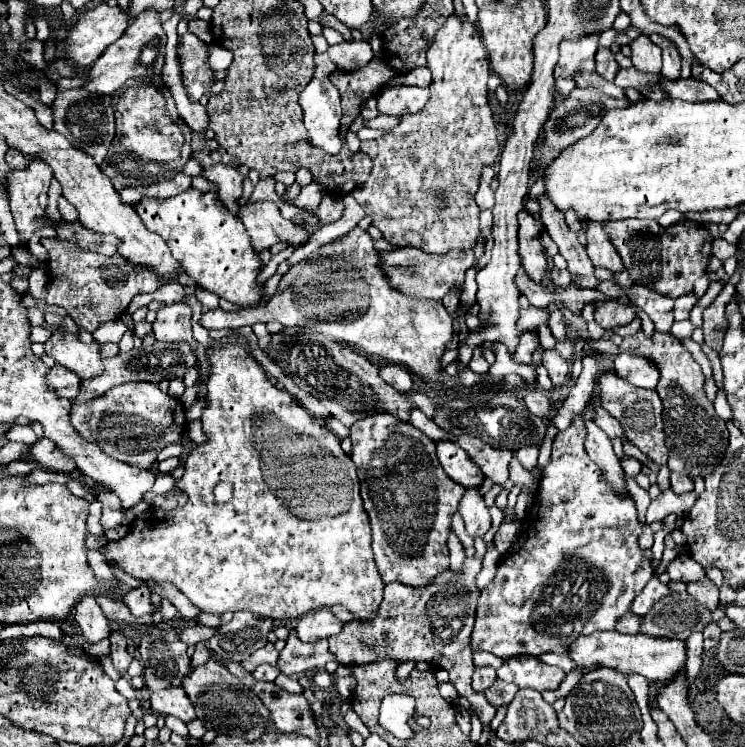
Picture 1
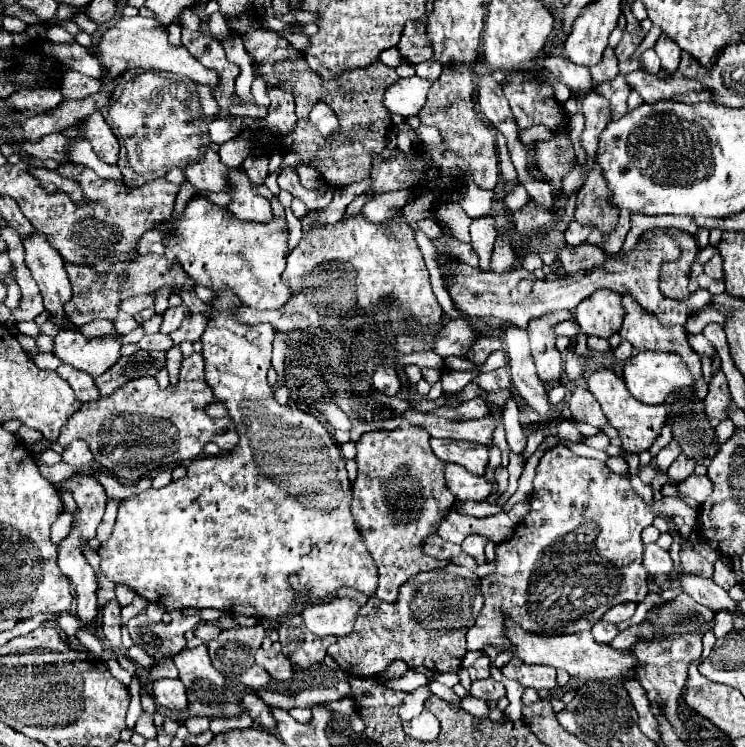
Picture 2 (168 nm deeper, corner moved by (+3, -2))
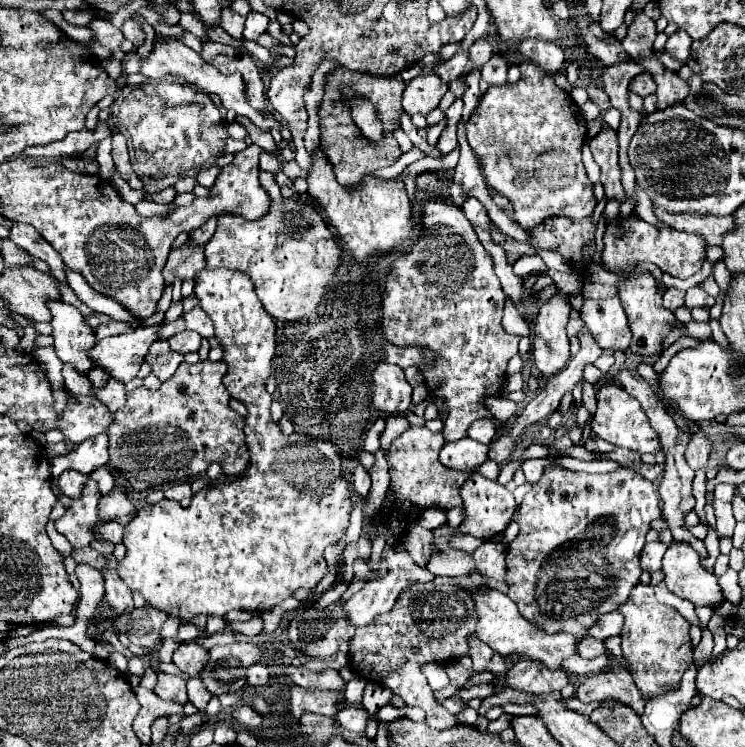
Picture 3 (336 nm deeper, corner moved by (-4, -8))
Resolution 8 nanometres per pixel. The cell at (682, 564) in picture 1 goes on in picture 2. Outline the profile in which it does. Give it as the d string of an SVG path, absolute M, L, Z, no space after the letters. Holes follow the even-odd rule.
M651 543L651 545L645 545L643 565L653 575L659 575L659 573L667 575L673 569L673 559L669 557L669 551L661 549L657 543Z

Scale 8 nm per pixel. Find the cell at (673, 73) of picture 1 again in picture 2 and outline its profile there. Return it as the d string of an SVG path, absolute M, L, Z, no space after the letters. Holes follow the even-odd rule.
M661 35L659 41L655 43L655 51L661 59L661 69L667 71L667 73L675 73L677 65L679 65L679 59L681 59L681 49L675 45L675 41Z

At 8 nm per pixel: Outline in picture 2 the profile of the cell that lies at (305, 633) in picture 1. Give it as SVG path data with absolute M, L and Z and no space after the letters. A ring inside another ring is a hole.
M333 597L325 603L307 605L301 617L305 621L305 627L317 637L327 637L327 635L343 637L351 633L357 611L359 605L353 599Z

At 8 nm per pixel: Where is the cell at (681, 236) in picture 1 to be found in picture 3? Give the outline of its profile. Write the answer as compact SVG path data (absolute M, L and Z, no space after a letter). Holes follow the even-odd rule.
M670 287L664 295L664 307L670 309L670 311L676 311L682 305L684 305L684 291L678 291L678 289Z

